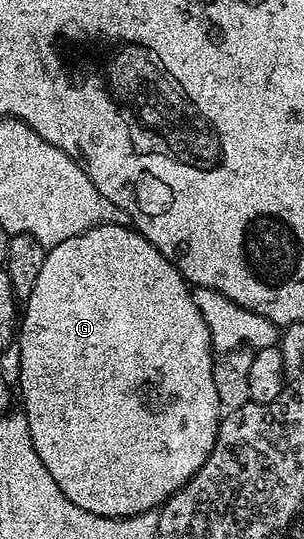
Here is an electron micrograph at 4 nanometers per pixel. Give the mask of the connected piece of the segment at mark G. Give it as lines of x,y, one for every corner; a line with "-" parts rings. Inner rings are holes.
104,224
104,226
94,226
77,236
69,236
69,240
61,240
61,244
52,246
46,251
45,262
41,267
41,272
38,273
32,294
28,296
21,310
21,325
17,330
17,350
18,346
19,390
23,393
21,410
22,413
27,415
27,427
31,433
33,448
37,452
37,456
41,456
41,464
45,464
45,468
49,468
49,476
53,476
53,480
57,480
57,488
61,488
61,492
65,492
65,496
69,496
69,500
73,500
73,504
77,504
77,508
85,508
85,512
93,512
102,518
132,518
138,514
152,513
156,508
162,507
167,499
173,497
198,472
201,464
205,464
209,452
213,452
221,421
221,407
217,400
217,388
213,384
215,358
211,349
209,328
205,324
205,316
201,316
201,308
197,308
192,287
183,279
181,272
177,272
175,265
169,260
165,260
165,256
161,256
161,252
157,252
157,248
153,248
153,244
149,244
149,240
145,240
145,236
130,225
114,226
113,224

